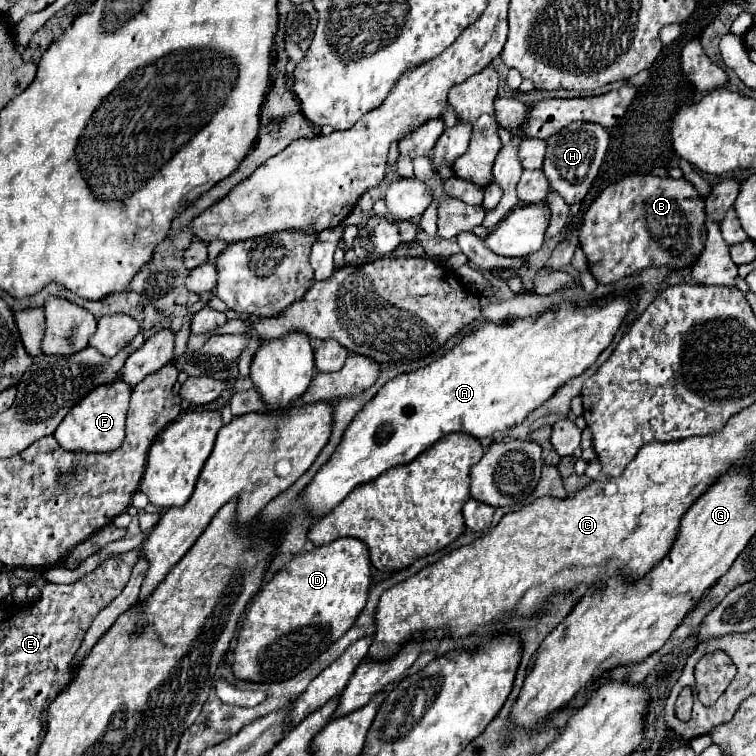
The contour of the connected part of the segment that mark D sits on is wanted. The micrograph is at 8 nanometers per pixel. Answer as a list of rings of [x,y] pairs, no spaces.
[[[349,537],[335,539],[333,543],[315,547],[313,551],[297,553],[251,599],[237,633],[237,643],[233,647],[233,663],[231,663],[233,675],[241,681],[275,683],[301,673],[351,627],[351,623],[357,619],[357,613],[361,613],[365,607],[365,595],[369,587],[371,587],[369,551],[365,543],[357,539]]]

